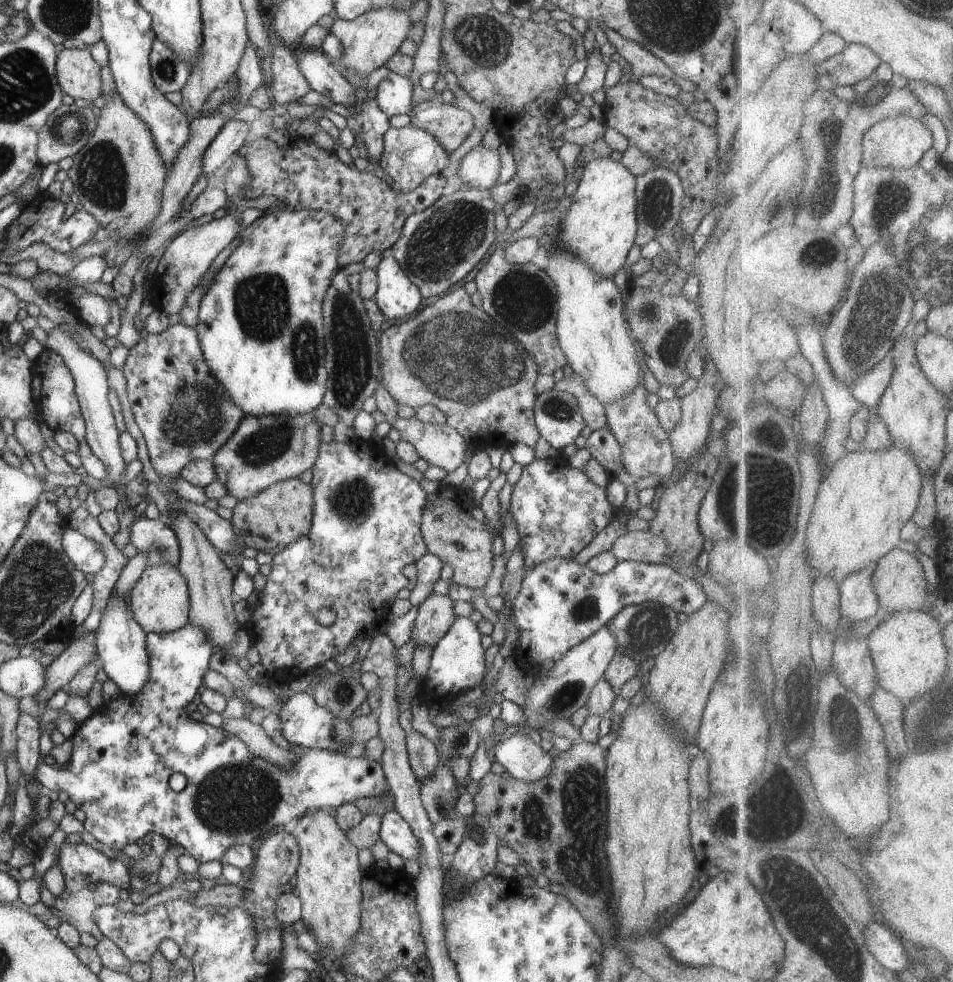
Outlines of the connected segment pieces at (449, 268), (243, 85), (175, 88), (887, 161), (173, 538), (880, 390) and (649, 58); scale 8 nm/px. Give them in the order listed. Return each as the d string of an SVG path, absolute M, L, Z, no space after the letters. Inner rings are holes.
M503 141L498 149L500 172L490 189L459 190L442 195L434 204L410 215L401 228L400 238L391 246L388 255L394 257L406 276L419 288L422 298L442 295L462 279L486 256L498 232L495 212L498 204L490 197L491 189L509 182L516 173L512 148Z
M248 39L242 58L237 68L237 78L239 79L239 101L247 105L250 95L259 86L264 85L265 73L261 67L261 58L256 54L254 43Z
M158 39L152 43L149 61L152 80L162 94L181 92L191 71L185 61Z
M892 117L880 121L873 126L863 138L864 167L894 167L911 169L922 162L926 152L934 146L934 134L932 130L922 124L916 117Z
M141 512L130 526L130 543L144 555L147 566L159 564L177 568L180 553L176 533L160 519L148 519Z
M891 353L872 371L860 375L861 379L852 386L854 396L873 410L880 408L886 391L893 383L896 367L895 354Z
M606 30L608 42L616 48L616 52L630 64L633 80L644 75L658 75L667 79L675 78L671 68L659 58L656 58L649 50L642 48L642 45L626 40L618 32Z

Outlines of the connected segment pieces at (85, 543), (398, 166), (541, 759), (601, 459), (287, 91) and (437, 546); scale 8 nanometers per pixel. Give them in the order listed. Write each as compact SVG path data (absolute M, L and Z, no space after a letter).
M66 528L61 538L61 546L71 563L85 575L95 575L104 568L105 554L102 554L95 541L82 536L77 530Z
M406 125L402 128L390 127L383 136L383 151L380 168L395 182L402 193L413 191L429 176L440 173L448 164L450 153L429 132Z
M509 729L504 736L497 738L496 745L498 745L495 751L496 760L504 766L506 772L514 780L533 783L547 777L553 769L554 759L540 745L535 744L532 739L518 733L516 730L512 732Z
M607 426L592 431L588 439L586 439L585 447L590 451L591 458L595 458L605 468L609 482L615 479L614 472L623 469L620 462L620 445Z
M274 40L272 72L271 90L274 103L290 104L311 90L310 83L299 71L293 49L286 47L280 40Z
M442 485L437 491L427 494L421 522L421 535L428 553L437 556L443 564L452 568L451 583L469 589L484 588L493 571L492 542L494 536L486 522L472 517L474 506L466 494Z

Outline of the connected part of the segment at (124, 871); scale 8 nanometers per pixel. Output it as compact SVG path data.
M64 842L54 865L62 869L65 888L72 894L78 894L90 884L108 883L121 889L130 886L129 870L120 859L111 859L83 842Z

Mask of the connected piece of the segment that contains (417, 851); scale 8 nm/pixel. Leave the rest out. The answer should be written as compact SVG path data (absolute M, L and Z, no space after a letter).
M396 810L386 812L381 818L379 839L390 852L396 852L404 862L417 862L420 865L421 844L410 825Z

